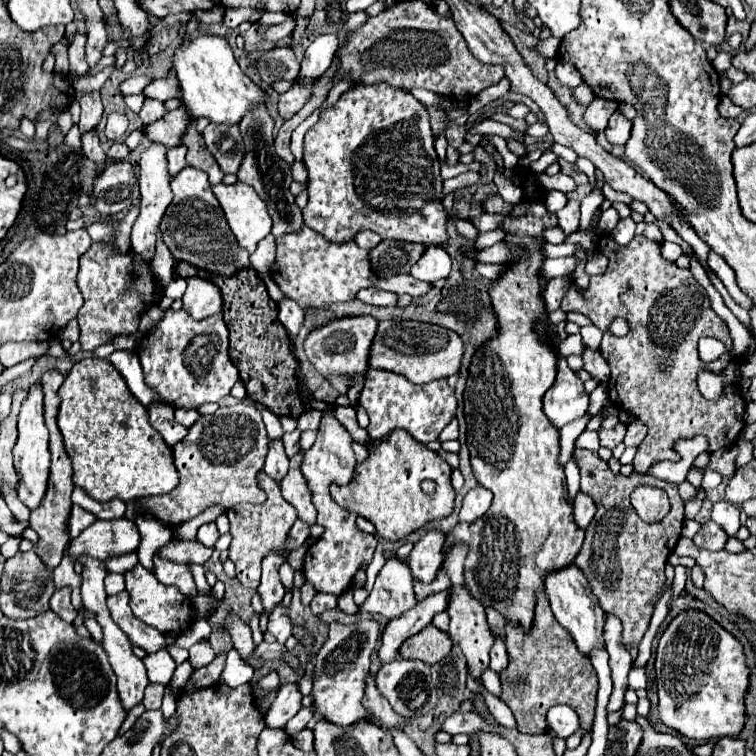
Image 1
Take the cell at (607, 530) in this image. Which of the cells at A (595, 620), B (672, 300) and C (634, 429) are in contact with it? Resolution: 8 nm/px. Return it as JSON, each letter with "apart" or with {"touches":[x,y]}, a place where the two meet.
{"A":{"touches":[590,587]},"B":{"touches":[641,474]},"C":"apart"}

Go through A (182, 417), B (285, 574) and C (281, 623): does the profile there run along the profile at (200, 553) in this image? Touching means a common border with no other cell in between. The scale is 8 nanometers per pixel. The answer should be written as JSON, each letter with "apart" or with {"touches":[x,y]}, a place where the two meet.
{"A":"apart","B":"apart","C":"apart"}

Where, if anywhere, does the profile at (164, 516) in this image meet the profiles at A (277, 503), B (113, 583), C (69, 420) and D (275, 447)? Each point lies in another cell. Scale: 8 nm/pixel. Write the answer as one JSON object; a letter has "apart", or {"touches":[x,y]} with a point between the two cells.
{"A":{"touches":[261,486]},"B":"apart","C":{"touches":[174,487]},"D":{"touches":[266,456]}}

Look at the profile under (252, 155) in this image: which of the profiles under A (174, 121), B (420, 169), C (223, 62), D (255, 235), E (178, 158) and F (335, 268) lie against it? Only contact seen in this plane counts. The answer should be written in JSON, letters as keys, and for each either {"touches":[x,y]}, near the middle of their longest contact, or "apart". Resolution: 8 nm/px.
{"A":"apart","B":{"touches":[302,216]},"C":{"touches":[248,109]},"D":{"touches":[261,199]},"E":"apart","F":{"touches":[291,231]}}

